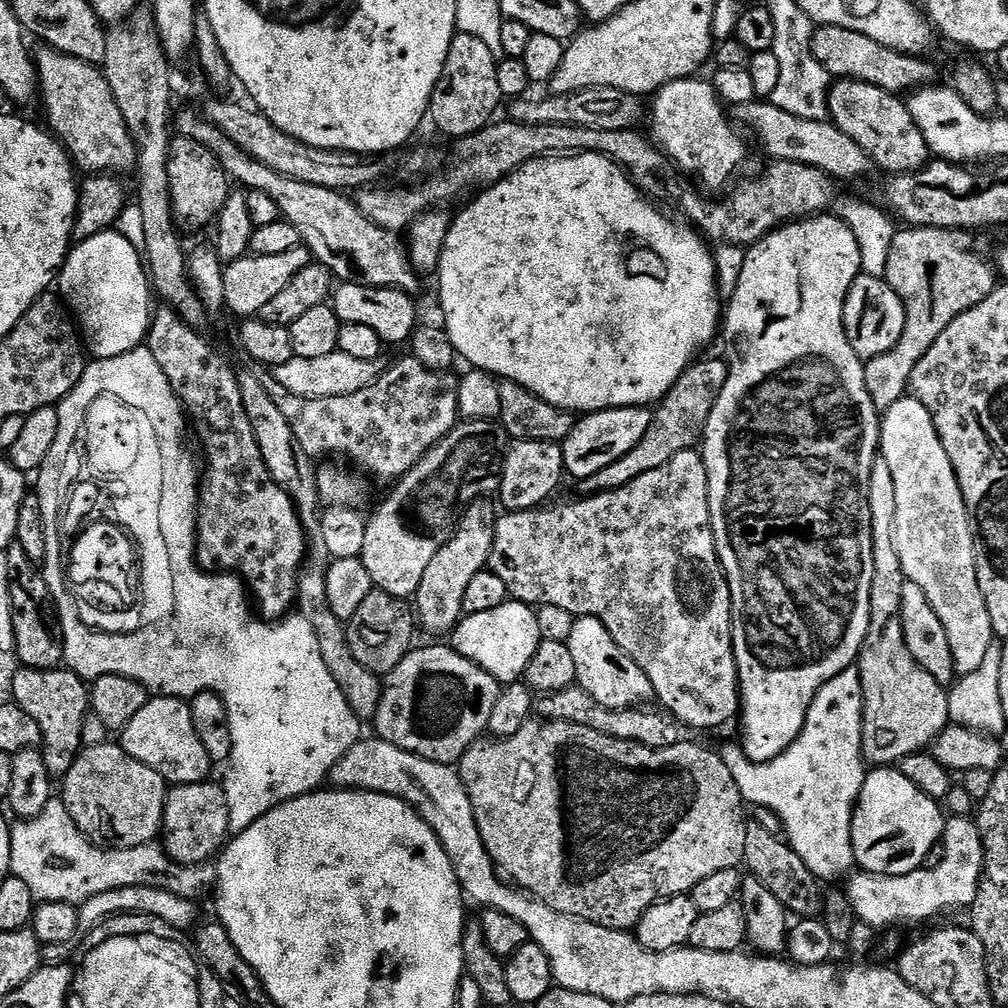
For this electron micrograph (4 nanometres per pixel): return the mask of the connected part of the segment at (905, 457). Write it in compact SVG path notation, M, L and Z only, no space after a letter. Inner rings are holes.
M903 398L884 410L882 418L879 455L886 466L890 466L890 475L894 477L894 514L890 531L900 555L904 579L914 582L914 586L919 586L922 594L930 598L930 606L934 606L934 614L938 614L942 621L946 638L950 638L950 654L954 654L957 673L969 676L982 666L982 662L986 662L986 654L994 647L994 633L990 610L986 610L986 598L982 598L982 590L978 586L976 537L964 495L958 486L954 466L938 438L938 430L934 430L934 422L922 402Z

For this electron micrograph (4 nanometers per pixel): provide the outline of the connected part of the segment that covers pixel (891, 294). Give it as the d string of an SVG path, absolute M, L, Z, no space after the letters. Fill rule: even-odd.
M862 274L852 283L844 303L844 329L850 346L854 346L854 354L858 354L860 360L867 362L894 350L902 338L905 326L904 302L888 285L887 279Z

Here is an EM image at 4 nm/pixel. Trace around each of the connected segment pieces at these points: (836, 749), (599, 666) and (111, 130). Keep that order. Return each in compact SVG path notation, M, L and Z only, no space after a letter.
M859 667L842 670L842 674L830 678L830 682L820 687L798 738L778 758L754 767L739 743L726 745L722 748L722 755L730 774L734 774L734 782L738 782L742 798L756 808L769 808L780 819L788 847L796 851L798 858L806 862L808 869L821 882L836 880L844 875L847 877L853 871L856 859L852 845L852 814L856 810L856 799L860 796L866 775L864 691Z
M582 616L574 622L568 639L570 654L574 657L576 684L579 691L585 692L594 702L604 708L639 708L653 699L652 683L646 674L629 656L610 638L610 630L593 616Z
M47 46L40 47L35 53L34 63L37 70L37 83L40 100L44 102L49 129L64 145L73 165L85 168L88 174L121 174L136 167L136 143L132 140L121 110L114 102L113 92L106 82L103 71L93 64L57 51Z

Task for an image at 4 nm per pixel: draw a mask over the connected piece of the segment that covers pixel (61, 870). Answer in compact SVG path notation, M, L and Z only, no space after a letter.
M52 798L37 817L21 819L13 823L10 828L12 841L10 842L10 872L26 886L30 886L33 901L49 904L62 902L63 904L83 905L84 901L94 898L98 894L106 894L110 890L122 890L134 886L147 888L161 888L170 894L178 894L182 898L196 902L203 894L204 888L211 889L216 882L216 864L177 864L159 843L143 844L133 848L105 848L92 843L87 836L78 830L74 818L66 810L63 799Z

